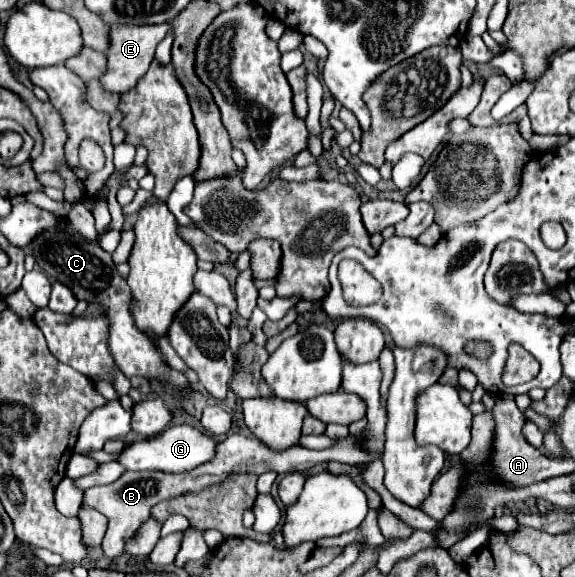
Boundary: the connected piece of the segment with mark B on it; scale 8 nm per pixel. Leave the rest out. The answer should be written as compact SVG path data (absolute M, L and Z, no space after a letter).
M230 434L226 440L218 442L216 454L212 460L196 466L194 470L182 472L182 474L168 474L168 472L124 472L116 482L106 484L106 486L94 486L84 492L82 506L94 508L102 512L108 518L108 532L106 532L106 548L104 556L110 560L120 558L126 552L128 540L138 532L138 528L150 518L150 510L154 504L162 500L176 498L186 492L200 492L210 486L222 484L230 474L256 474L260 476L262 472L276 472L276 474L286 474L286 472L306 472L308 468L316 464L326 464L328 460L344 462L344 464L358 464L358 462L368 462L376 460L380 456L372 456L364 448L356 446L352 440L356 436L350 434L348 438L342 438L336 446L328 450L306 450L306 448L288 448L288 452L268 452L268 448L260 448L256 438L246 438L240 434Z

